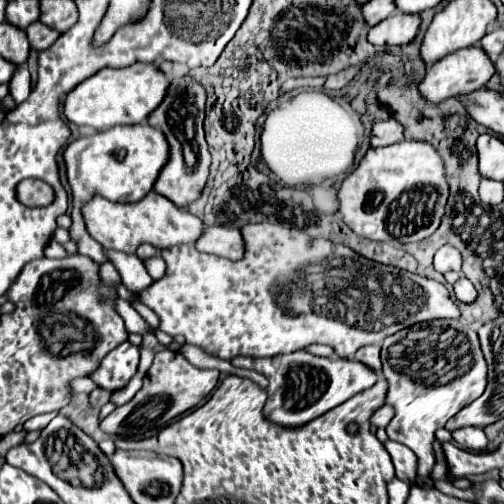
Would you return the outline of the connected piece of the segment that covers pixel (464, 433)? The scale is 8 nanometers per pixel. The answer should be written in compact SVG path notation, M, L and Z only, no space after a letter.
M461 427L453 431L453 439L471 451L485 451L487 449L487 437L481 427Z

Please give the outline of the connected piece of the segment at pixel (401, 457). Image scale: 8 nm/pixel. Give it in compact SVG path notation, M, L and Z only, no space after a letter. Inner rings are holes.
M391 439L385 443L385 449L391 455L391 461L395 465L395 475L401 481L413 485L417 478L417 457L413 451L397 441L391 441Z

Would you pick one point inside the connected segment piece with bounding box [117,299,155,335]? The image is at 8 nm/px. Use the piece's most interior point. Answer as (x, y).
(134, 322)

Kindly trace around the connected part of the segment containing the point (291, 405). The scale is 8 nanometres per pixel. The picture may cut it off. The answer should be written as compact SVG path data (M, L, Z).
M293 351L287 355L257 357L257 359L239 355L231 359L231 365L255 369L269 379L269 389L267 389L269 399L265 403L265 417L281 427L301 427L321 417L325 411L331 411L333 407L345 403L353 395L373 387L377 381L377 373L357 361L349 359L333 361L327 357L315 357L305 351Z

